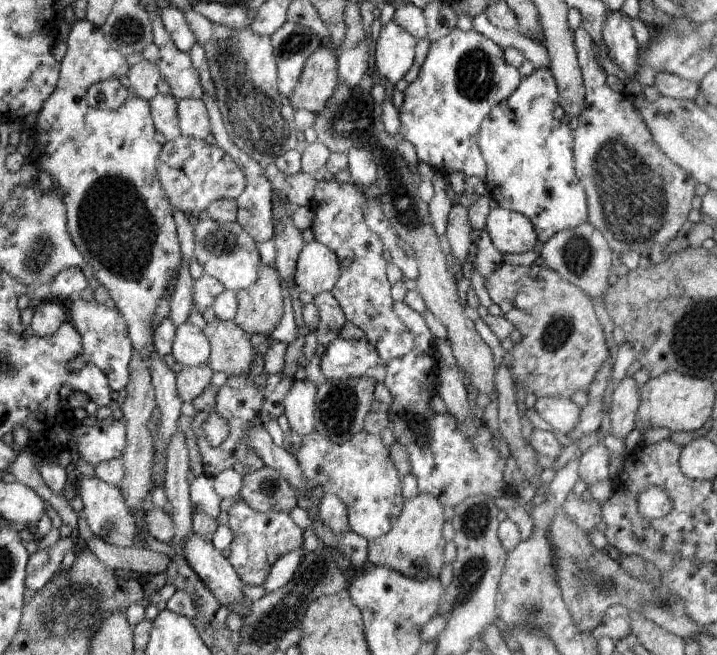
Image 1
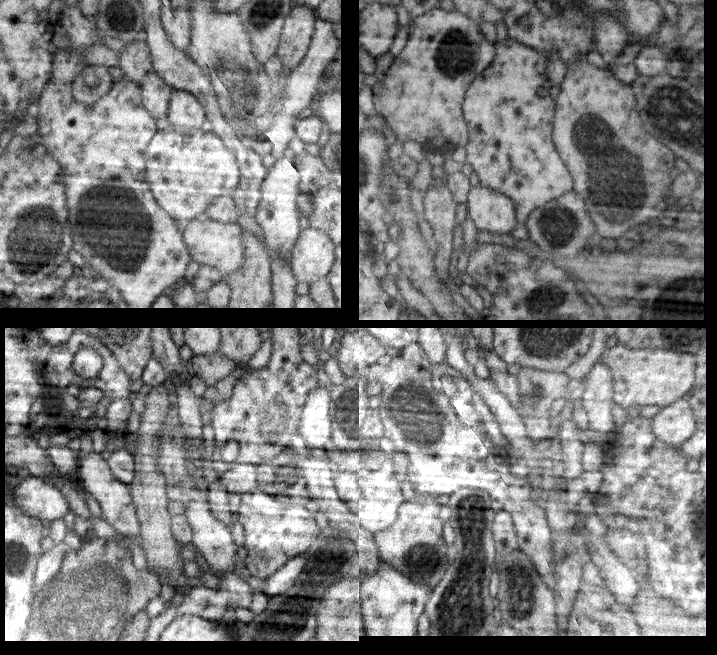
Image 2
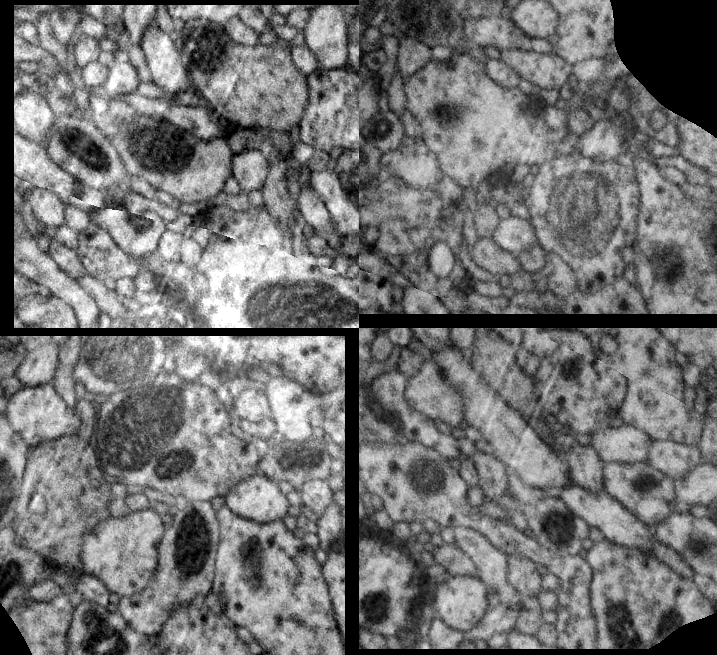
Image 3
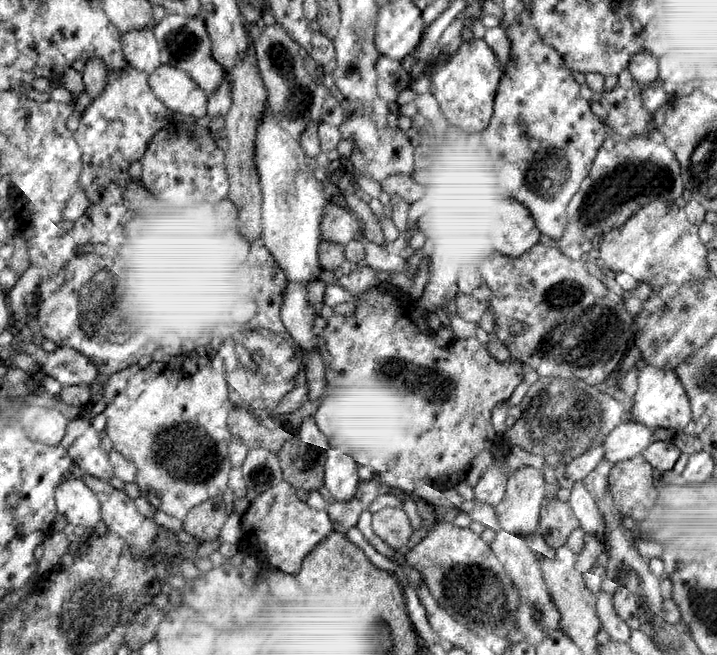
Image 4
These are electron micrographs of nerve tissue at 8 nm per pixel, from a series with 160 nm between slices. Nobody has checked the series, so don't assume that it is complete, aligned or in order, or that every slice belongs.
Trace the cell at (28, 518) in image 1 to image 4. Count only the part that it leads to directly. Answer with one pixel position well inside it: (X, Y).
(79, 504)

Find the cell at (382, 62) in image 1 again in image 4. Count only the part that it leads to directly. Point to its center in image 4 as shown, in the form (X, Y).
(399, 26)

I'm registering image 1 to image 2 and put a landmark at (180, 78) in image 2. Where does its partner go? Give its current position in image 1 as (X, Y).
(189, 84)

